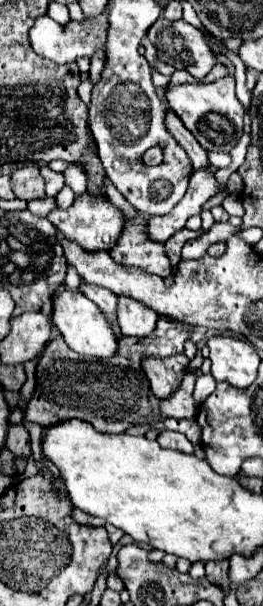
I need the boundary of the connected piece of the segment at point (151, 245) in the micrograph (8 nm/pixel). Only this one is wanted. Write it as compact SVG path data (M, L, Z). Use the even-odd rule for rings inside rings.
M134 217L124 219L122 235L116 243L116 247L110 251L110 257L116 263L140 267L148 273L170 277L172 267L164 255L164 247L158 241L152 241L146 231L146 219Z

